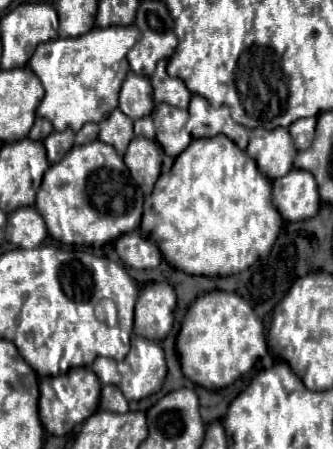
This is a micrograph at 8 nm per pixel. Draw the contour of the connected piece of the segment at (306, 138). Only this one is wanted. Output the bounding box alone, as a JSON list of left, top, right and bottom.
[289,118,317,150]

